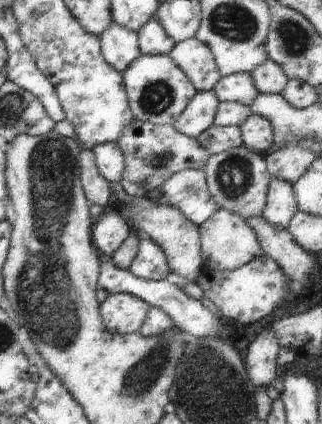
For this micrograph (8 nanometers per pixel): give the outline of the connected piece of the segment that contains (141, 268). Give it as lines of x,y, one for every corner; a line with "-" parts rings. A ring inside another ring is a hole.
148,236
140,239
137,255
128,269
135,277
144,280
165,280
173,271
163,250

